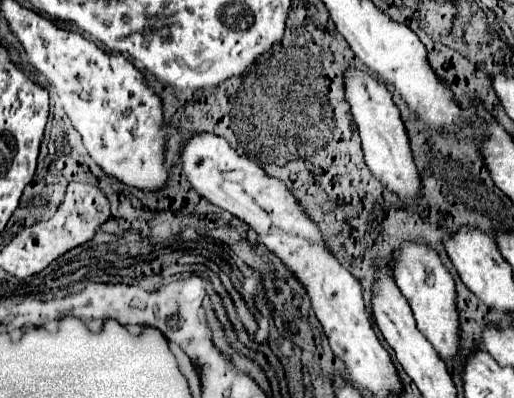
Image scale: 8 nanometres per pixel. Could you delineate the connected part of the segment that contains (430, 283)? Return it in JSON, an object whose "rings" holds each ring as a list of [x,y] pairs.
{"rings":[[[422,241],[402,243],[400,251],[396,253],[394,265],[396,285],[400,287],[402,295],[408,299],[414,319],[418,323],[420,333],[434,345],[436,353],[444,361],[454,361],[460,351],[460,315],[458,315],[458,297],[454,289],[454,279],[450,271],[442,265],[438,253],[426,247]]]}

